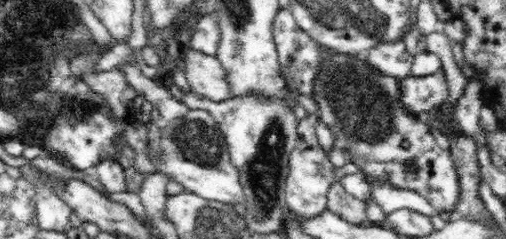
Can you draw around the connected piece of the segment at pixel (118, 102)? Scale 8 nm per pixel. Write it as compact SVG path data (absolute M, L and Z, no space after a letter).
M119 65L109 72L96 72L81 77L86 85L96 93L100 93L109 103L118 117L133 120L131 104L136 97L136 90L130 87Z

